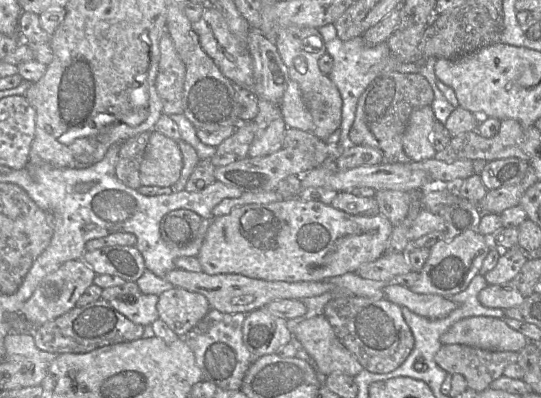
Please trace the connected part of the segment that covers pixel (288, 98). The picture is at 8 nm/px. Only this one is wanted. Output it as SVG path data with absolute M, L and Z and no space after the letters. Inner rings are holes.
M289 80L280 103L280 111L287 128L313 131L313 120L297 82Z

